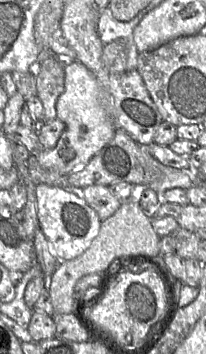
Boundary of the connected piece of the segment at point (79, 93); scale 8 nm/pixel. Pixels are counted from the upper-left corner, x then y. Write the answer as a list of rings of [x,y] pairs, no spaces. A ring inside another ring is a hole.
[[[78,61],[65,62],[64,91],[56,102],[56,118],[63,122],[64,130],[54,148],[38,153],[37,163],[66,177],[85,166],[114,137],[111,108],[111,96],[89,69]]]

